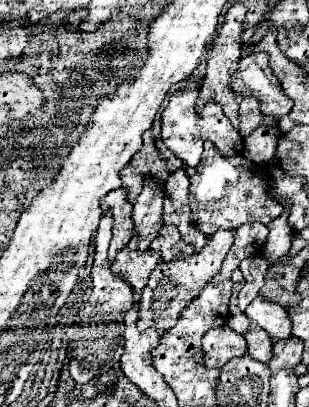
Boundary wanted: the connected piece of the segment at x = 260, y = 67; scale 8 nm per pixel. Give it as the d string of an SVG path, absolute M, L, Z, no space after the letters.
M249 53L239 61L239 69L233 73L231 85L235 93L251 95L261 103L261 113L271 119L289 115L293 101L283 93L279 79L273 75L267 63L267 53Z

